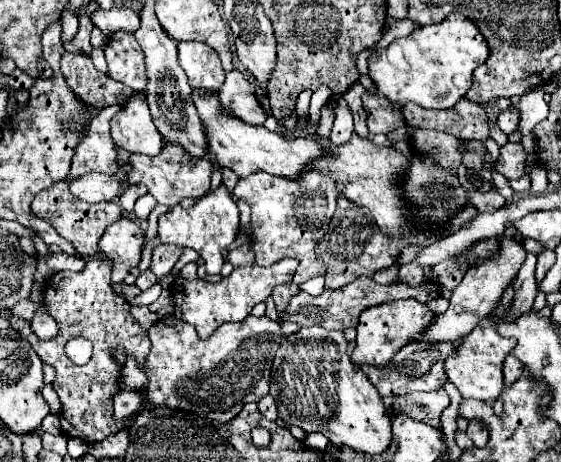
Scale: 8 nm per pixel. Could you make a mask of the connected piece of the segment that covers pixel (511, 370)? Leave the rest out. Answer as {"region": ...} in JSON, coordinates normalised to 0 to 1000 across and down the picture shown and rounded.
{"region":[[[907,766],[897,784],[897,827],[900,827],[900,835],[925,823],[929,810],[932,810],[932,784],[925,784],[918,771]]]}

